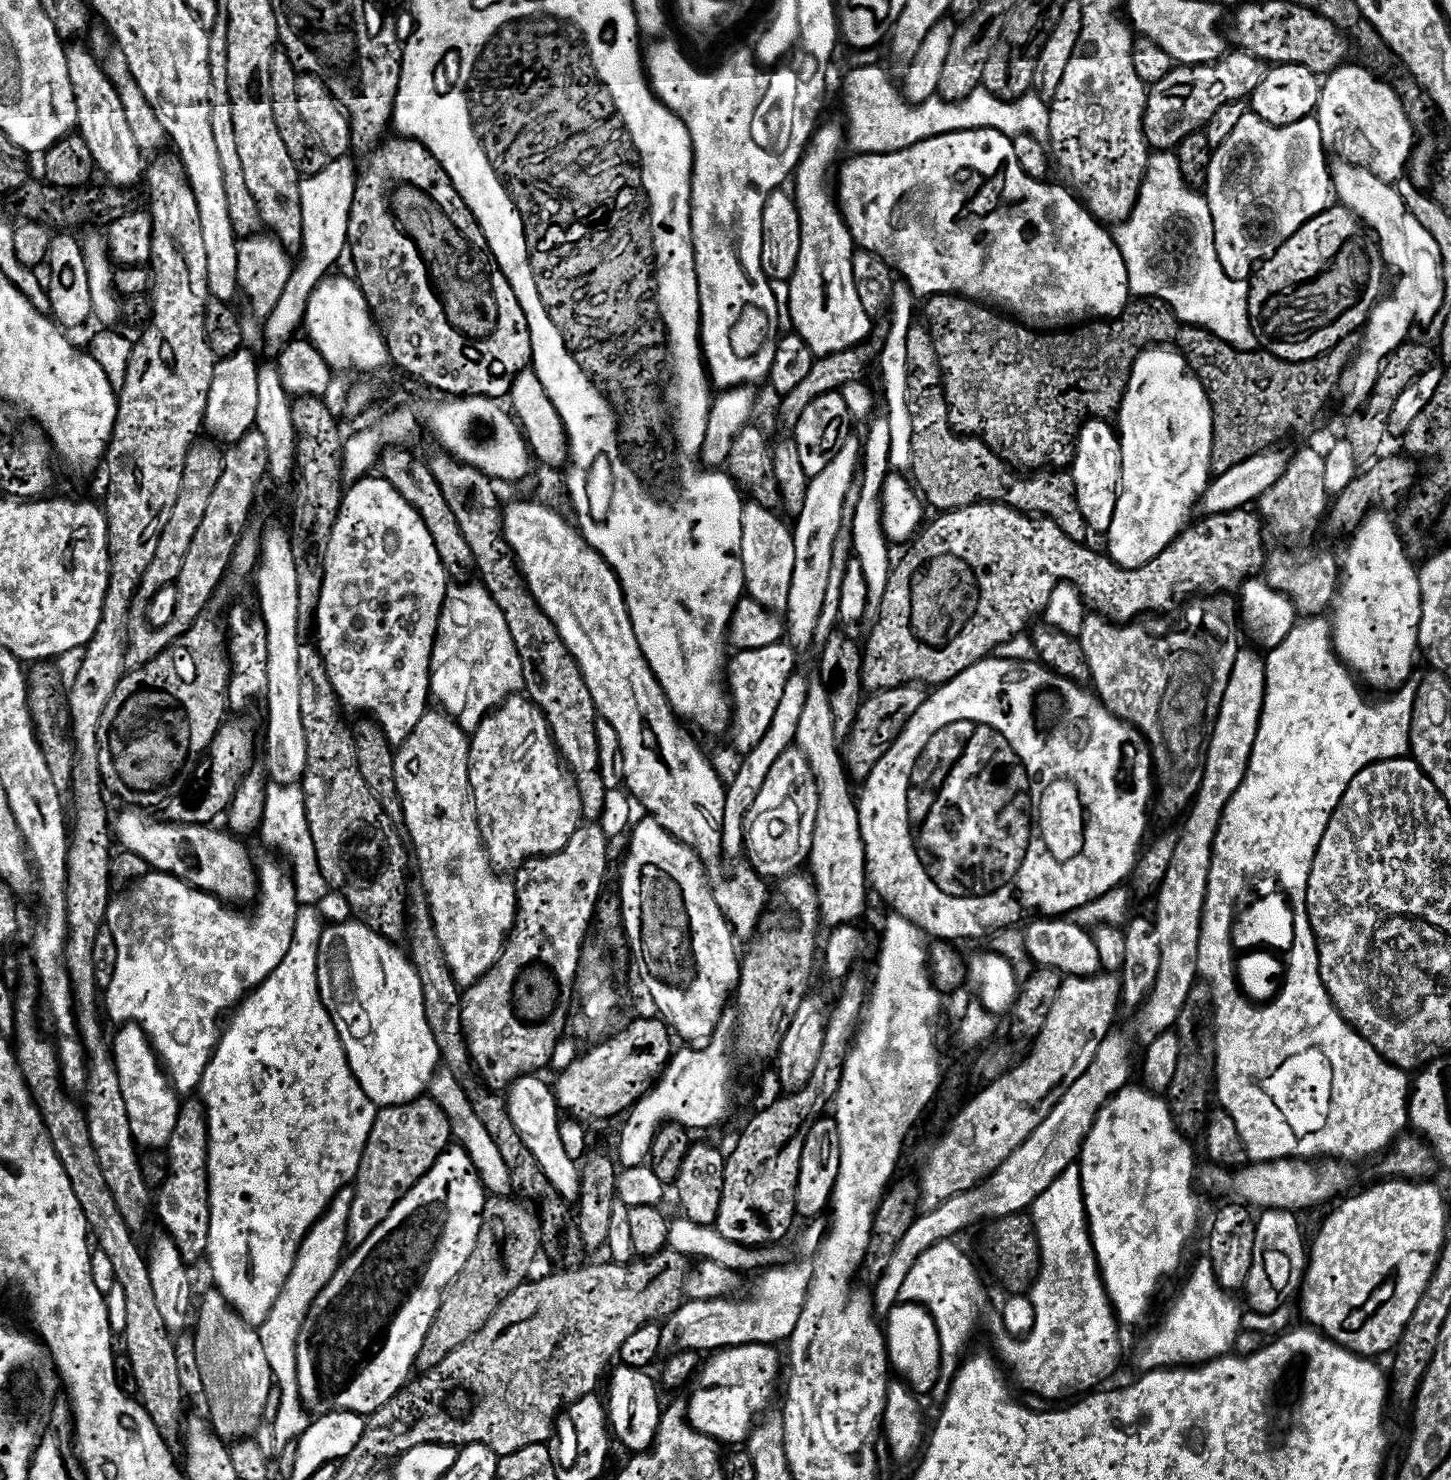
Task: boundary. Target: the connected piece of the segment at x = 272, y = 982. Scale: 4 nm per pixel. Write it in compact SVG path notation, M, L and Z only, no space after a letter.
M301 907L290 954L286 954L286 958L282 958L282 966L278 966L278 970L274 970L274 974L270 974L266 982L258 985L255 992L249 992L231 1013L198 1089L208 1114L210 1242L206 1264L212 1267L212 1280L216 1283L213 1284L215 1291L221 1292L226 1302L230 1302L232 1309L246 1323L253 1326L266 1322L270 1310L274 1310L274 1302L278 1302L278 1294L282 1294L282 1286L286 1284L286 1278L290 1278L290 1270L294 1270L296 1255L308 1231L324 1217L324 1211L331 1206L332 1199L355 1181L362 1162L362 1154L366 1150L366 1142L370 1138L370 1130L374 1130L378 1111L376 1104L370 1102L370 1098L366 1098L358 1078L354 1078L354 1070L350 1070L350 1062L346 1058L346 1050L332 1021L332 1015L326 1010L320 997L318 958L320 957L320 936L324 933L325 927L325 921L320 919L319 907Z

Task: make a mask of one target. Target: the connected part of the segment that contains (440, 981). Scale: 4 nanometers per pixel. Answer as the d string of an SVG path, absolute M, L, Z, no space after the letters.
M413 911L406 929L407 951L414 967L418 970L418 978L422 982L422 1002L426 1006L426 1022L430 1025L431 1033L438 1044L443 1067L451 1079L462 1080L466 1096L474 1108L474 1114L482 1121L482 1126L489 1131L494 1142L498 1144L498 1150L506 1161L506 1166L514 1173L515 1179L528 1180L524 1184L524 1192L527 1199L540 1200L539 1211L542 1216L560 1216L560 1203L564 1200L556 1193L554 1186L542 1174L542 1170L536 1167L534 1154L526 1148L522 1138L518 1134L518 1126L510 1118L507 1099L497 1091L488 1088L473 1072L474 1066L469 1054L468 1040L465 1038L462 1026L462 1006L464 998L460 983L454 978L450 966L446 962L446 954L442 950L442 942L438 938L438 930L434 926L434 918L431 911Z

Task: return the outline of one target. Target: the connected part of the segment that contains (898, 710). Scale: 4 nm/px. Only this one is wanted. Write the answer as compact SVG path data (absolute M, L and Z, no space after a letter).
M919 684L873 692L865 699L858 710L858 718L854 718L854 730L850 730L842 750L848 775L853 781L863 782L870 778L874 766L878 766L878 762L886 758L890 746L910 722L912 715L922 710L925 699L925 689Z

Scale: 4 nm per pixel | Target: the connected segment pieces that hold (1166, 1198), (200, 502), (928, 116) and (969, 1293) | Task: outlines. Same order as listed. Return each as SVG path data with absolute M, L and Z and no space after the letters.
M1129 1086L1124 1088L1116 1096L1106 1102L1104 1109L1096 1115L1094 1126L1090 1134L1084 1139L1084 1146L1080 1149L1080 1177L1082 1178L1082 1190L1084 1191L1084 1205L1088 1215L1088 1232L1092 1235L1092 1245L1096 1261L1100 1267L1100 1278L1104 1281L1104 1289L1108 1291L1108 1300L1112 1303L1112 1310L1116 1313L1117 1321L1121 1325L1140 1324L1148 1316L1152 1308L1152 1299L1160 1288L1160 1280L1172 1276L1180 1268L1184 1260L1184 1251L1196 1232L1196 1223L1200 1220L1200 1204L1196 1201L1196 1188L1198 1192L1198 1167L1196 1168L1196 1152L1192 1149L1193 1141L1180 1131L1170 1114L1167 1099L1163 1095L1150 1092L1143 1086Z
M211 438L197 439L190 446L186 454L186 466L182 470L182 490L178 494L178 502L174 502L174 510L170 510L170 522L166 522L166 530L162 530L158 551L154 553L154 562L150 562L150 570L142 578L142 582L136 591L136 597L132 603L132 609L128 615L128 645L129 669L140 668L149 664L159 652L168 648L168 636L164 636L160 629L155 628L150 622L148 611L150 602L158 590L175 585L176 580L182 574L182 562L186 562L186 553L190 551L190 542L194 542L194 534L198 534L198 526L214 495L218 481L222 479L222 466L224 465L225 449L217 441Z
M860 68L844 80L844 112L848 115L846 123L846 144L855 155L884 155L887 152L900 152L923 140L938 138L942 134L954 134L966 130L998 130L1010 137L1032 135L1040 141L1047 141L1050 134L1050 114L1053 109L1042 97L1029 94L1020 100L1003 100L990 94L983 86L975 88L964 100L955 102L933 98L918 105L911 105L902 95L901 89L888 81L884 68Z
M943 1240L930 1246L930 1250L914 1262L910 1274L906 1274L906 1282L902 1282L900 1291L903 1303L920 1304L934 1318L940 1339L940 1374L944 1378L955 1376L956 1369L965 1359L964 1351L976 1332L976 1323L980 1320L980 1299L984 1296L971 1258L958 1245Z

